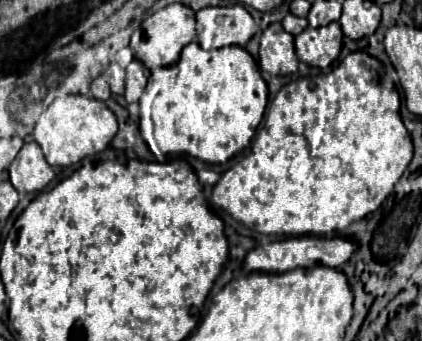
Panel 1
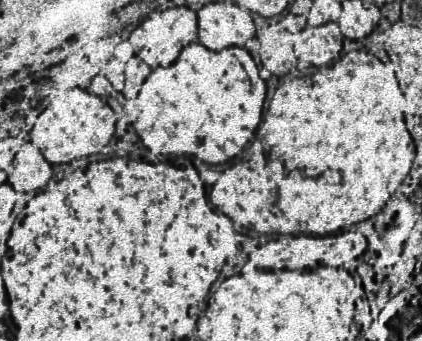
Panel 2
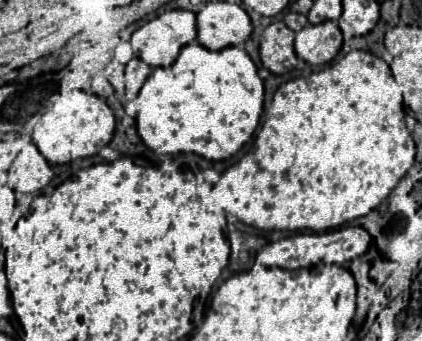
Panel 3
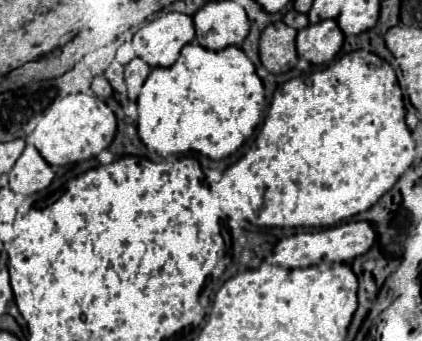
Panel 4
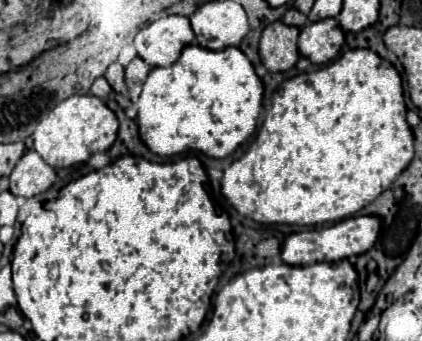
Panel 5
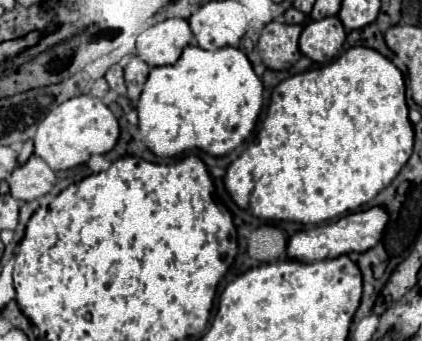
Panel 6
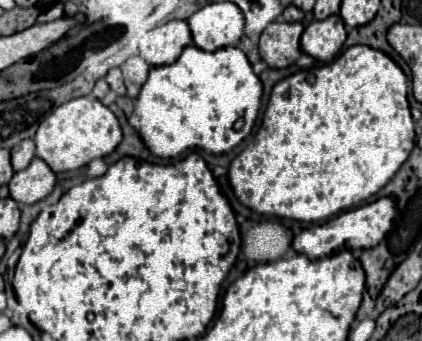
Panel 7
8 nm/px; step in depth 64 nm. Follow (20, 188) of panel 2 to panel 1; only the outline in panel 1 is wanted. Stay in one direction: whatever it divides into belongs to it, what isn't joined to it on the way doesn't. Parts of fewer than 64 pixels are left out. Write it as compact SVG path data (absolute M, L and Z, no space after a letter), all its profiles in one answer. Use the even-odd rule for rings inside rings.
M26 142L16 160L12 160L10 168L10 182L18 192L36 192L42 190L50 178L52 178L52 168L48 166L48 162L44 160L44 154L40 152L36 142Z

